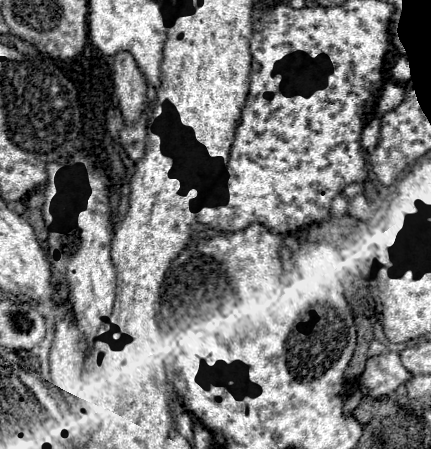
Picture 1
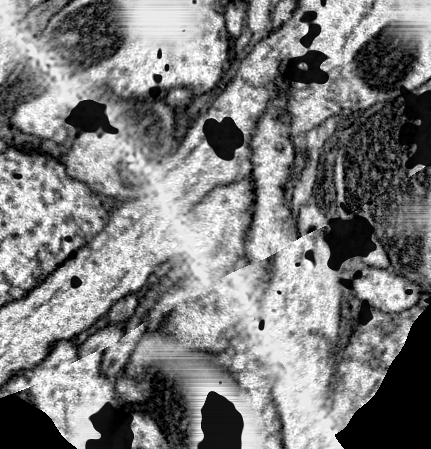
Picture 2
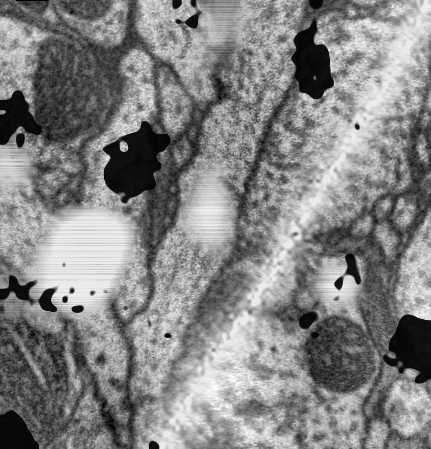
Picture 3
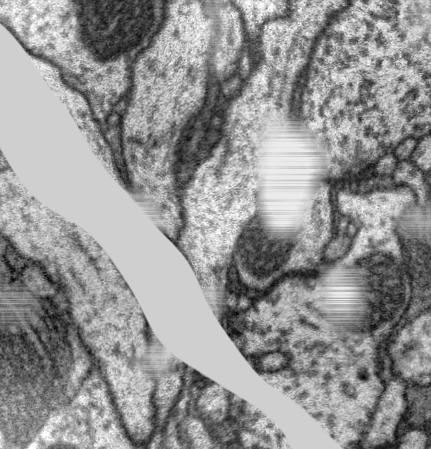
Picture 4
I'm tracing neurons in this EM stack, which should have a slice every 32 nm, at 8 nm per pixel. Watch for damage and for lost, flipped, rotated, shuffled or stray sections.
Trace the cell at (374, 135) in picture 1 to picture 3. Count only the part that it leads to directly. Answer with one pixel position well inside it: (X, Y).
(423, 152)

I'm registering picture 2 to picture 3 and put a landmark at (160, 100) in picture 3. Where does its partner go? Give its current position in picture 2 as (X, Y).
(136, 343)

